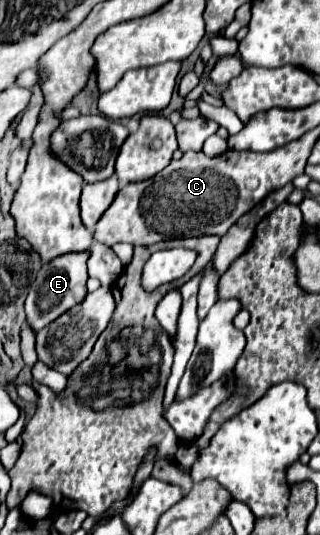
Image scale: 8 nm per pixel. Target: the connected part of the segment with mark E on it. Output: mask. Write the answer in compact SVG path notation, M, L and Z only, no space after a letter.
M92 249L70 253L70 255L60 255L58 259L52 259L50 263L44 263L42 269L38 271L34 283L30 285L30 293L26 297L26 321L34 331L40 331L48 323L52 323L58 315L68 311L70 307L82 303L86 297L86 261L90 257Z

